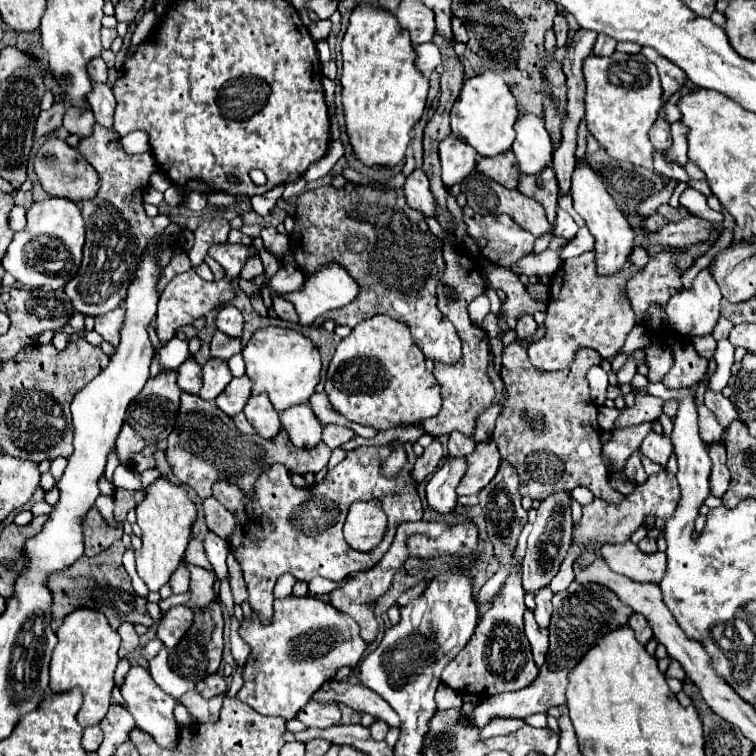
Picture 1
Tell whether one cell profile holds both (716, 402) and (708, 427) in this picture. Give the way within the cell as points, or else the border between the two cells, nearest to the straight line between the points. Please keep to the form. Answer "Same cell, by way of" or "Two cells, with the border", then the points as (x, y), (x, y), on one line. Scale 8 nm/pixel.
Two cells, with the border (704, 404), (715, 414), (715, 417), (717, 418), (717, 423), (721, 424), (723, 435)

